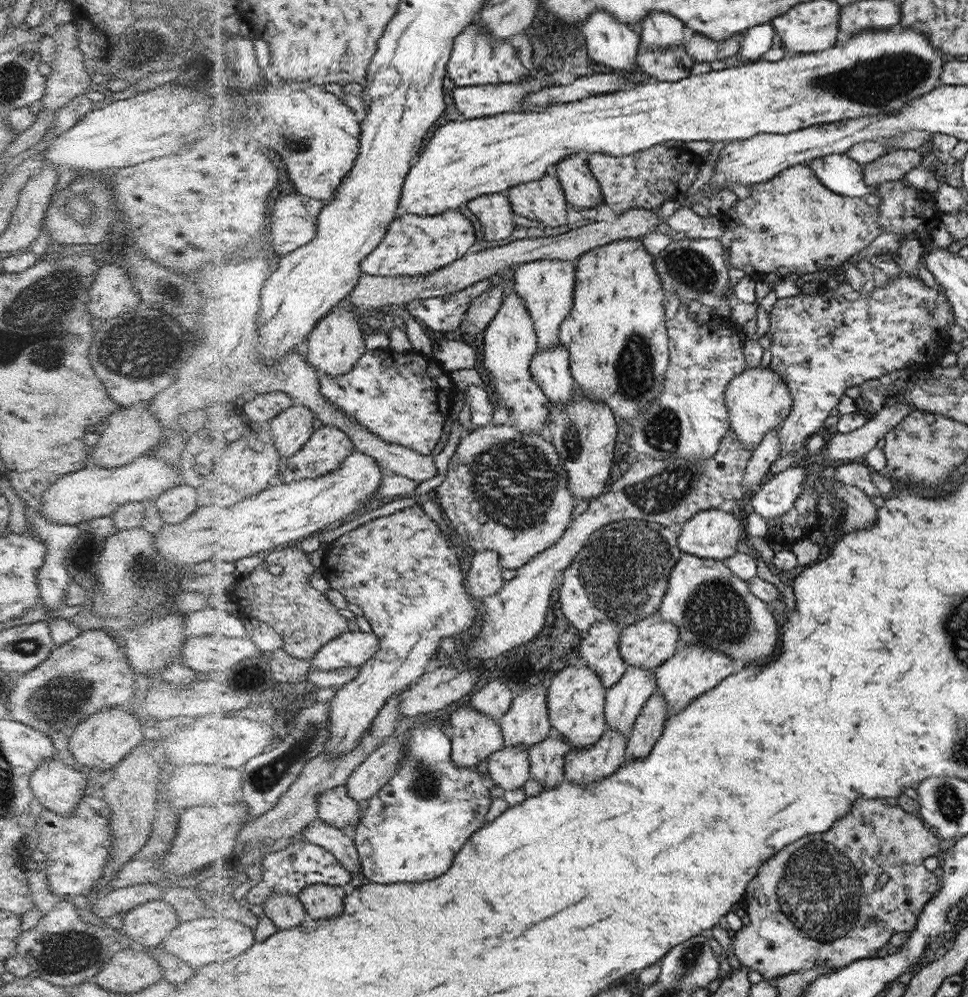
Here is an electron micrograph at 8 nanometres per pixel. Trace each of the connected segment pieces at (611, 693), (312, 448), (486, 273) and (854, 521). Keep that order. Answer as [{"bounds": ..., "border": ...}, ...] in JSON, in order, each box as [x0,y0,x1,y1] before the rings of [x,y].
[{"bounds":[605,666,657,738],"border":[[[629,666],[621,681],[609,688],[605,698],[607,730],[616,730],[627,738],[641,714],[642,707],[657,688],[653,670]]]},{"bounds":[283,426,358,482],"border":[[[321,426],[301,452],[288,461],[289,468],[283,476],[284,482],[320,478],[340,470],[356,450],[358,446],[353,437],[344,429]]]},{"bounds":[346,208,661,314],"border":[[[632,208],[632,210],[618,215],[618,218],[612,220],[612,222],[595,222],[577,229],[570,229],[568,232],[560,234],[560,236],[524,238],[505,246],[487,250],[479,249],[475,253],[466,254],[461,260],[453,262],[429,275],[389,277],[364,274],[361,278],[361,283],[354,289],[346,303],[358,311],[368,314],[375,309],[390,310],[394,305],[404,307],[409,302],[414,302],[414,300],[451,295],[472,286],[474,283],[487,279],[494,273],[511,269],[528,261],[578,260],[582,254],[610,242],[636,239],[636,237],[655,232],[654,230],[660,225],[660,221],[661,214],[650,212],[650,210],[642,210],[642,208]]]},{"bounds":[816,481,878,562],"border":[[[834,481],[827,492],[829,492],[829,499],[845,509],[846,521],[842,529],[831,528],[828,531],[824,545],[820,548],[820,558],[816,562],[822,561],[830,555],[830,550],[839,536],[853,530],[871,527],[877,515],[878,501],[871,499],[857,486]]]}]

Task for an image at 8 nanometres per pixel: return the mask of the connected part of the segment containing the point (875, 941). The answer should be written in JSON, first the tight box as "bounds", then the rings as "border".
{"bounds":[730,799,940,979],"border":[[[858,799],[854,802],[849,814],[834,823],[828,831],[802,837],[778,851],[759,868],[759,874],[749,883],[742,905],[750,923],[736,932],[734,942],[730,947],[732,946],[734,949],[734,954],[742,965],[747,966],[751,971],[760,972],[764,979],[772,979],[793,972],[806,972],[820,963],[826,963],[827,967],[836,968],[836,966],[852,964],[860,959],[876,958],[878,949],[886,946],[894,934],[910,933],[916,928],[917,920],[925,908],[924,902],[929,902],[930,898],[934,896],[934,892],[938,890],[938,884],[936,884],[938,880],[932,871],[924,868],[924,858],[939,854],[940,840],[924,826],[924,822],[920,818],[916,818],[916,815],[908,814],[896,799]]]}

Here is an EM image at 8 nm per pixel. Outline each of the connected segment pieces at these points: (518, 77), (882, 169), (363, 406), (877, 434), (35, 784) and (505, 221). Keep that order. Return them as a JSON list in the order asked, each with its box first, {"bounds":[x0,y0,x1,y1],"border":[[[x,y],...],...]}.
[{"bounds":[449,21,530,87],"border":[[[476,21],[470,23],[462,31],[449,62],[449,76],[454,79],[458,87],[473,87],[485,84],[517,83],[527,79],[530,74],[528,69],[520,64],[514,52],[508,52],[512,48],[502,50],[502,46],[494,48],[494,44],[488,44],[488,33],[485,33]]]},{"bounds":[863,149,923,186],"border":[[[894,149],[864,165],[863,180],[866,186],[876,186],[904,177],[920,165],[923,155],[913,149]]]},{"bounds":[320,347,463,456],"border":[[[391,347],[369,349],[354,370],[333,377],[322,374],[320,379],[323,395],[339,406],[341,411],[358,419],[384,440],[413,448],[426,456],[432,455],[432,452],[438,448],[446,430],[446,422],[451,413],[459,408],[463,394],[456,388],[456,382],[450,376],[450,371],[444,368],[435,356],[417,353],[415,350],[400,352]]]},{"bounds":[820,402,914,467],"border":[[[909,402],[895,404],[884,408],[879,414],[871,417],[862,427],[849,433],[836,433],[829,440],[820,454],[823,456],[823,467],[828,461],[853,460],[855,462],[866,457],[878,444],[880,438],[894,428],[902,419],[914,410]]]},{"bounds":[29,758,86,815],"border":[[[58,758],[44,759],[32,773],[29,783],[33,798],[58,815],[69,815],[85,797],[86,773]]]},{"bounds":[466,193,513,241],"border":[[[502,193],[478,196],[466,205],[482,227],[486,241],[502,241],[513,233],[513,208],[508,196]]]}]

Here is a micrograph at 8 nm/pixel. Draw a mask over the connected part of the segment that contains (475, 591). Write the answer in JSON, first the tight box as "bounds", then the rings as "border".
{"bounds":[467,551,503,599],"border":[[[496,551],[473,553],[468,561],[468,572],[467,589],[475,599],[492,596],[503,587],[501,556]]]}

